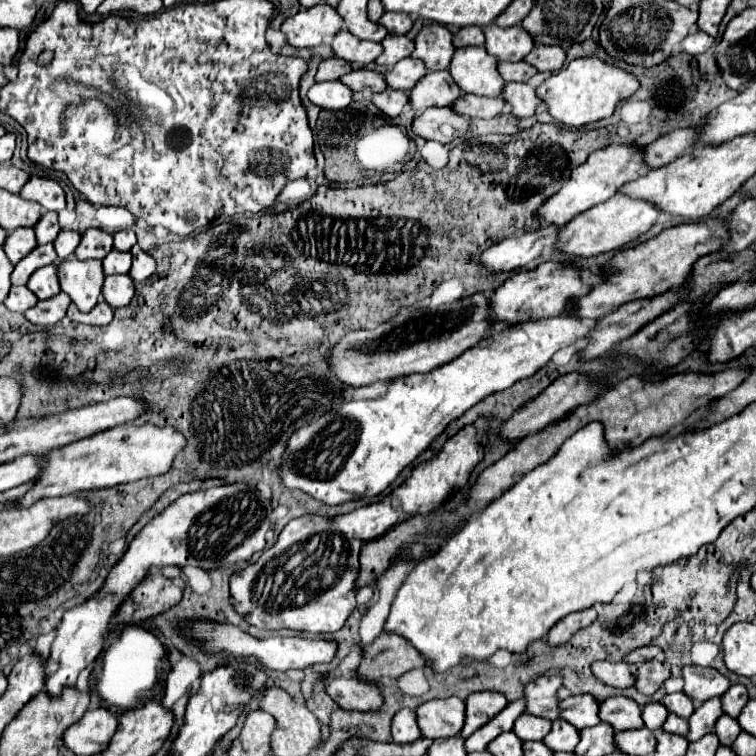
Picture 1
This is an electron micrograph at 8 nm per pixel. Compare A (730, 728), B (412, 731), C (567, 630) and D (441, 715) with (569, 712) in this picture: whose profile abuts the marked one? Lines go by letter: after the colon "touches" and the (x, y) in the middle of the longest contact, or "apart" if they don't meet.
A: apart
B: apart
C: apart
D: apart

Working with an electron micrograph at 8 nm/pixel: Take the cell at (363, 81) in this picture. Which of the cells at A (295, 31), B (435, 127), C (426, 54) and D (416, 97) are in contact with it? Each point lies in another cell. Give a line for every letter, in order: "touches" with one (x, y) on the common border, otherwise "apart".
A: apart
B: apart
C: apart
D: apart

